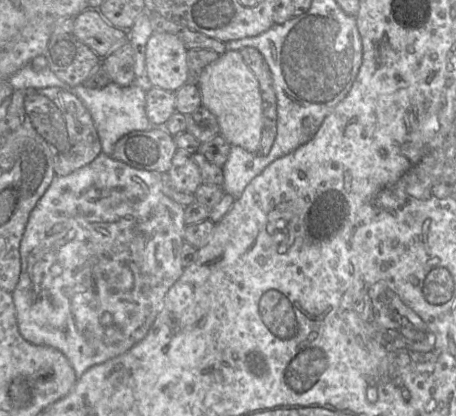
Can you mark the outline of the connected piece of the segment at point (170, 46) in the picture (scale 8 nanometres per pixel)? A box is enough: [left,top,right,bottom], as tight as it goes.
[146,31,187,92]

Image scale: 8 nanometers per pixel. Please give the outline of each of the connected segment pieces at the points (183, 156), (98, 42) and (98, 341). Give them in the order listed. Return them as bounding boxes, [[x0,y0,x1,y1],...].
[[167,150,202,194],[72,9,129,58],[11,153,185,379]]

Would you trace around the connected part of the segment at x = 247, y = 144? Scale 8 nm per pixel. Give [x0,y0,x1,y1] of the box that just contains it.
[197,50,264,153]

